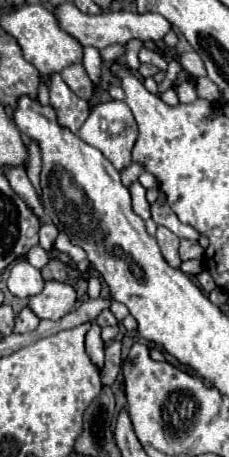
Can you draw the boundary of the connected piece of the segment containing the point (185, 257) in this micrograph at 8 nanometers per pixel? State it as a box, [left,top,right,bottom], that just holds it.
[179,239,203,261]

